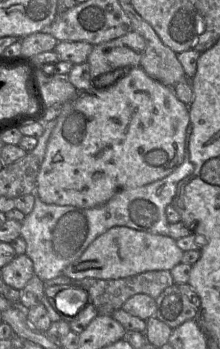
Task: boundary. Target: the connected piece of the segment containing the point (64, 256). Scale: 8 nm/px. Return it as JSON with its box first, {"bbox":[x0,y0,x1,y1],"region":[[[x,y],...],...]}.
{"bbox":[21,144,193,282],"region":[[[184,144],[184,161],[171,174],[144,186],[119,190],[109,201],[94,208],[46,204],[35,190],[34,208],[21,222],[21,236],[26,242],[25,254],[33,262],[35,275],[44,282],[63,275],[65,268],[78,259],[96,238],[116,226],[168,235],[166,208],[177,195],[179,183],[193,171],[189,144]]]}

